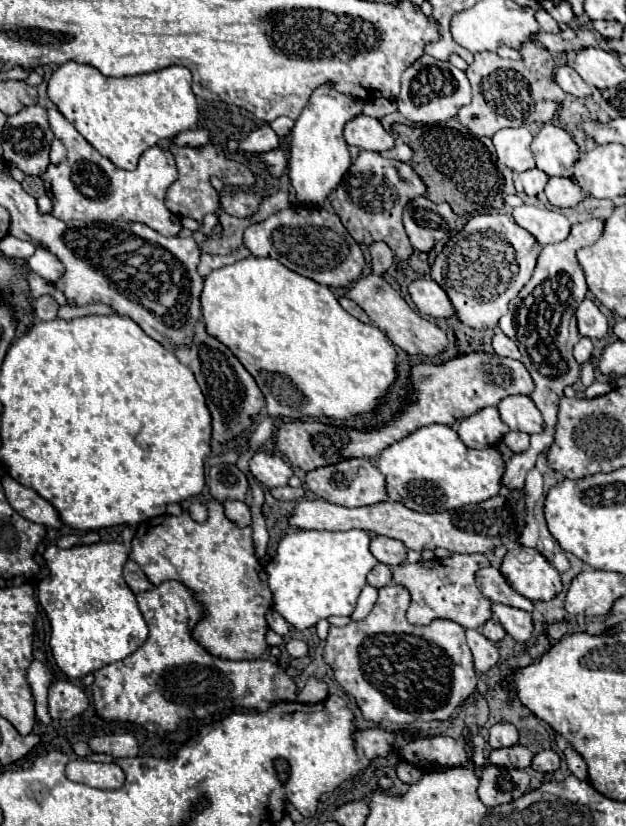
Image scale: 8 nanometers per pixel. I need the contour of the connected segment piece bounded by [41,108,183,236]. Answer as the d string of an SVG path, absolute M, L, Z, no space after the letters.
M57 108L49 110L49 124L55 138L59 138L67 148L67 158L61 164L49 164L47 172L41 176L49 186L53 200L51 214L55 218L63 222L75 218L85 222L143 222L163 236L177 236L181 232L181 220L165 206L165 194L177 180L177 164L167 146L145 150L139 158L139 166L129 172L101 156Z

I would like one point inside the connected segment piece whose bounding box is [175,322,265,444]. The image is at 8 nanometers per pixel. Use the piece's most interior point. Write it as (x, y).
(233, 397)

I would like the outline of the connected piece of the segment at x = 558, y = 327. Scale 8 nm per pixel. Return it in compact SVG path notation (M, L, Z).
M593 216L585 222L573 224L571 234L563 242L543 246L531 280L517 294L517 298L509 302L507 314L499 320L499 328L519 346L519 352L523 354L521 362L525 364L535 382L531 400L541 410L545 420L543 432L531 436L529 448L513 454L513 458L509 460L503 476L503 486L507 488L521 488L525 484L525 474L535 466L535 458L553 444L557 408L559 398L563 396L563 388L575 384L581 376L581 366L573 356L573 346L581 338L575 322L575 306L579 306L579 302L583 302L583 298L587 296L587 280L575 254L579 248L591 246L603 234L603 224L605 218Z

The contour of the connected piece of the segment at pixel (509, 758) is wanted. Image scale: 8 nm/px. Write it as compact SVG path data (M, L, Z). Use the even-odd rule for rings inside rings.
M523 746L493 750L489 756L489 764L503 766L503 768L527 768L531 760L533 760L533 754Z

